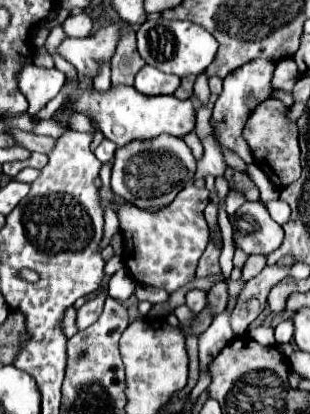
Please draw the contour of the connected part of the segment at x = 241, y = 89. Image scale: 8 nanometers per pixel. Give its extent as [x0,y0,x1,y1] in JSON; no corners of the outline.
[211,60,275,164]

